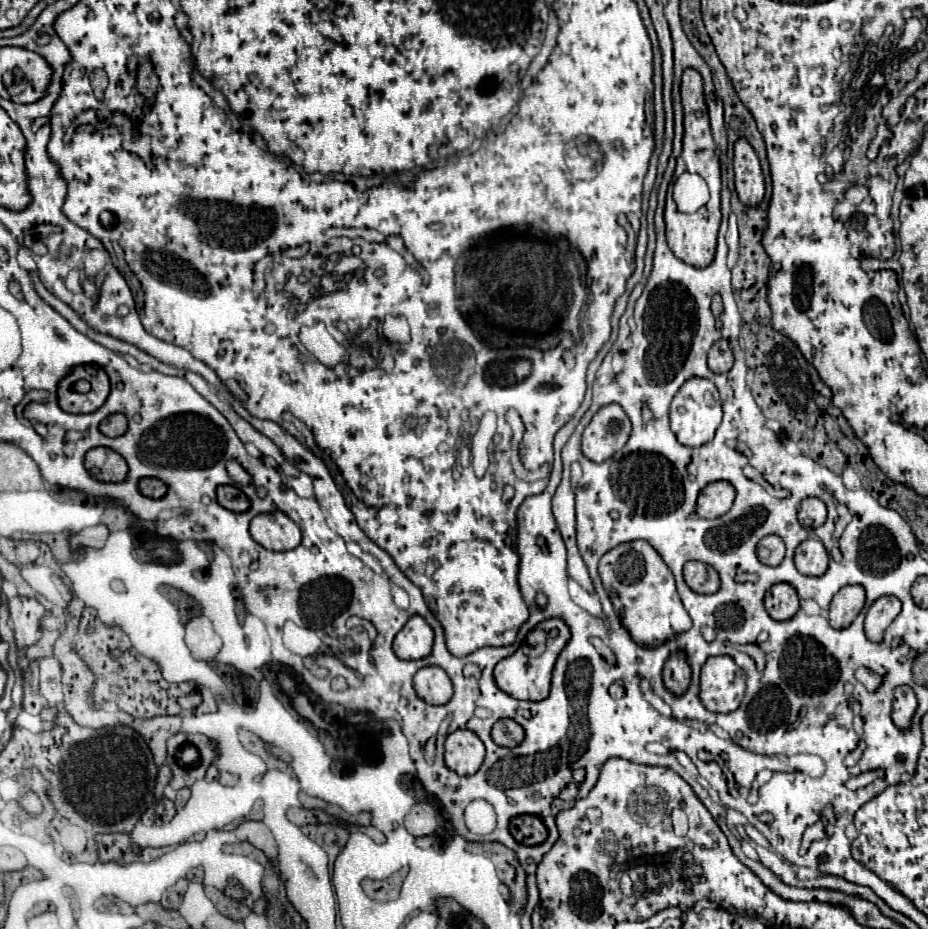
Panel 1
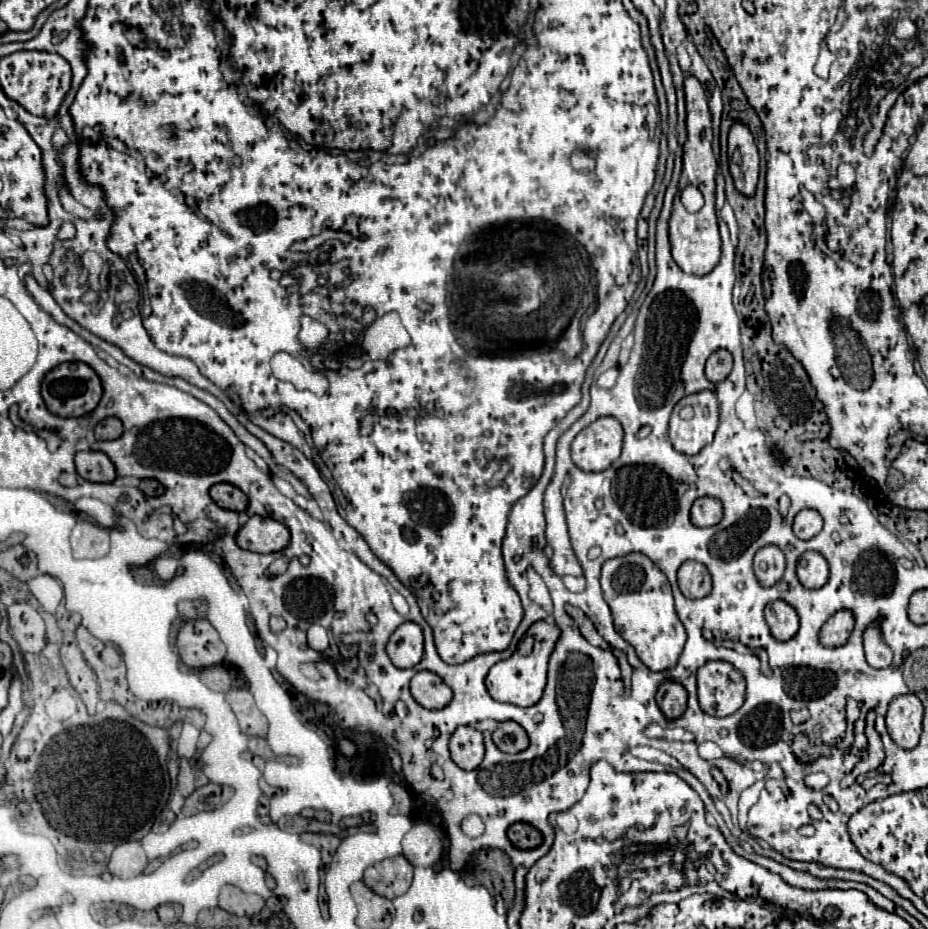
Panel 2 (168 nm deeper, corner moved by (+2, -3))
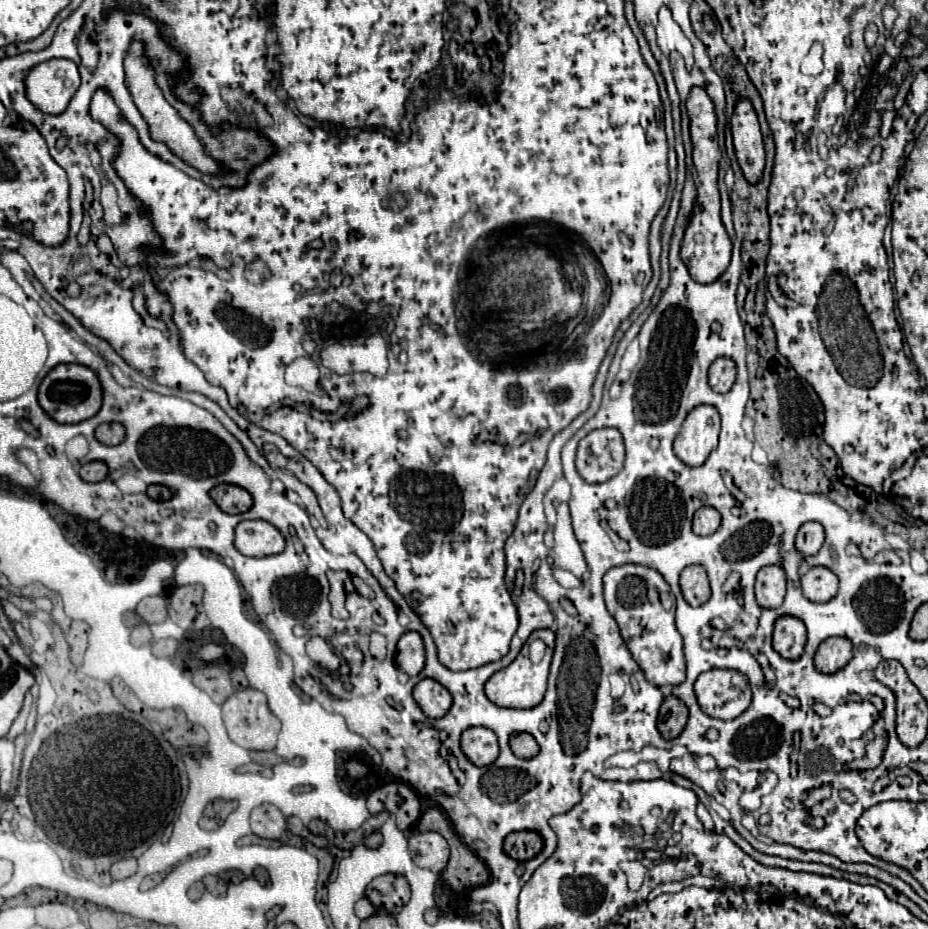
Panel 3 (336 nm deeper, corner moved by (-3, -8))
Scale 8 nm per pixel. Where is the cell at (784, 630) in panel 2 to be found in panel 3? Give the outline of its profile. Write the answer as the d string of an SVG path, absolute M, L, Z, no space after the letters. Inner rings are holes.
M781 616L773 628L773 650L787 660L797 660L807 642L805 624L793 616Z

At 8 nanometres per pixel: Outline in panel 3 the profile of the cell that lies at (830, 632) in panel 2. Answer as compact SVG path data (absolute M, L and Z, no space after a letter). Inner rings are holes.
M841 636L827 638L825 642L819 644L815 652L815 666L823 674L833 674L839 668L843 668L851 660L851 656L853 656L853 646L847 638Z

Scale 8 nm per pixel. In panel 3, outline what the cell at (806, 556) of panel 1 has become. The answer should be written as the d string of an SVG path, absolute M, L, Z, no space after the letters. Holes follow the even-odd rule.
M817 566L817 568L811 568L805 576L801 576L801 588L807 600L827 602L837 594L839 580L829 568Z

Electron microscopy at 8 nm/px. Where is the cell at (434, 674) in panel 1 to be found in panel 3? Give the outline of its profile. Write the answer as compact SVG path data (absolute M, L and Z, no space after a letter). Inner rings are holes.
M425 678L413 688L413 698L419 708L433 720L443 718L451 708L451 694L439 682Z

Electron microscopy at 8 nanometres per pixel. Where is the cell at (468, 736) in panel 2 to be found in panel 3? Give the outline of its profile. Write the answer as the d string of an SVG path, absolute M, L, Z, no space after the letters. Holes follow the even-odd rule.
M483 726L467 728L461 736L461 748L475 766L489 766L499 756L499 744L495 732Z

